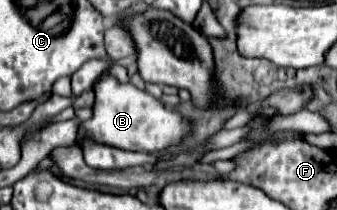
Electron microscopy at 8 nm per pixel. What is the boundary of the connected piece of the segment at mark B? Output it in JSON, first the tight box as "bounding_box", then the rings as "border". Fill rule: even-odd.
{"bounding_box":[79,70,191,152],"border":[[[105,70],[93,84],[95,104],[93,118],[81,122],[79,138],[89,134],[95,142],[123,148],[123,150],[139,150],[139,152],[163,152],[169,146],[177,144],[191,128],[181,118],[179,112],[167,108],[161,100],[153,98],[149,92],[135,88],[131,82],[119,82],[109,70]]]}

